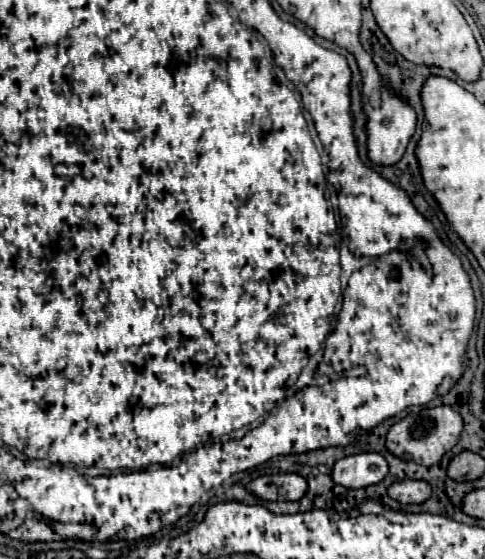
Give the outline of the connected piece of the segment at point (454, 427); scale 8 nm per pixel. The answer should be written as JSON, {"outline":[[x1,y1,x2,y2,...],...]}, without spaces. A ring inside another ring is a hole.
{"outline":[[433,407,409,413,405,419,391,425,387,431,385,447,399,459,407,455,407,461,415,461,419,465,433,465,441,461,441,457,459,441,463,429,463,419,451,407]]}

